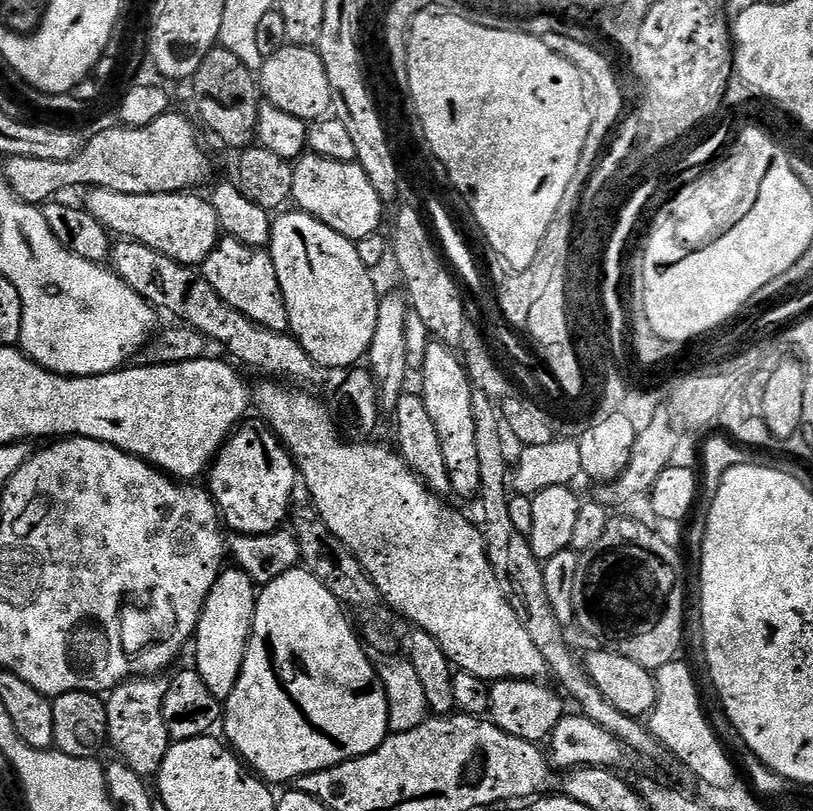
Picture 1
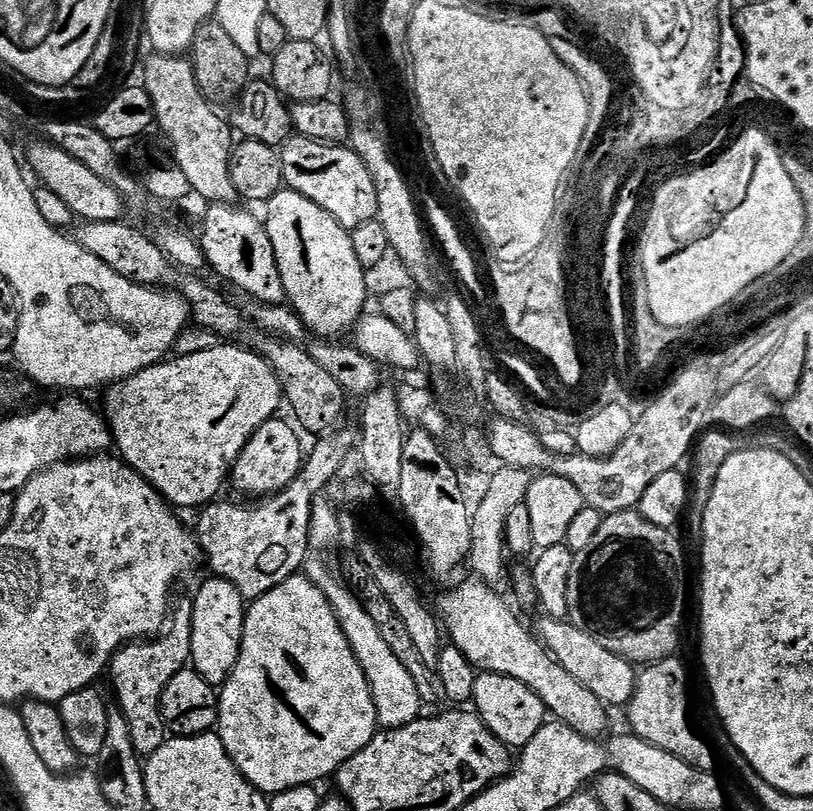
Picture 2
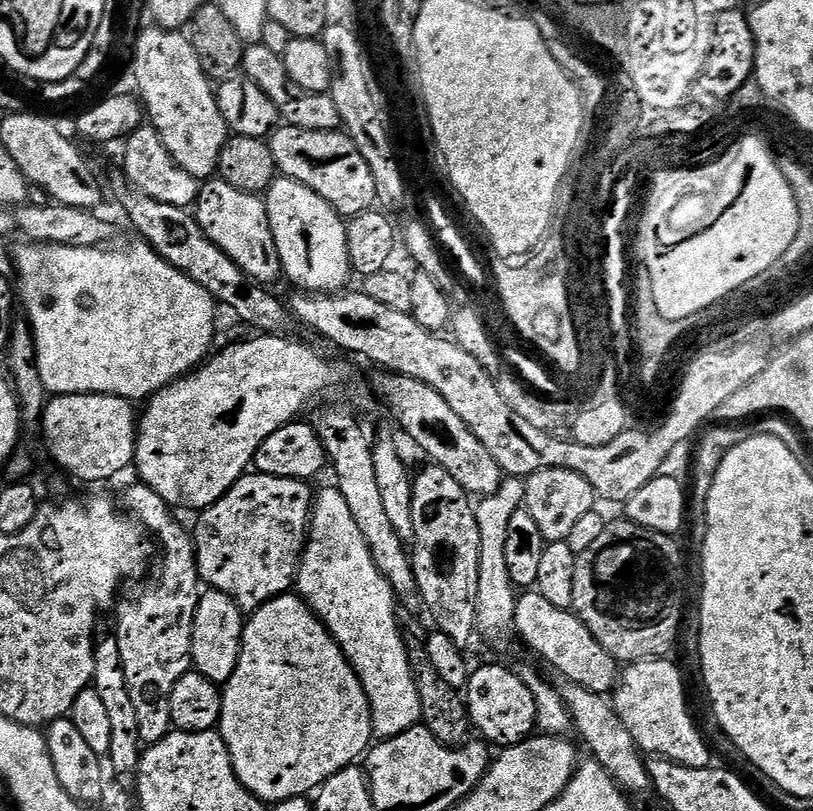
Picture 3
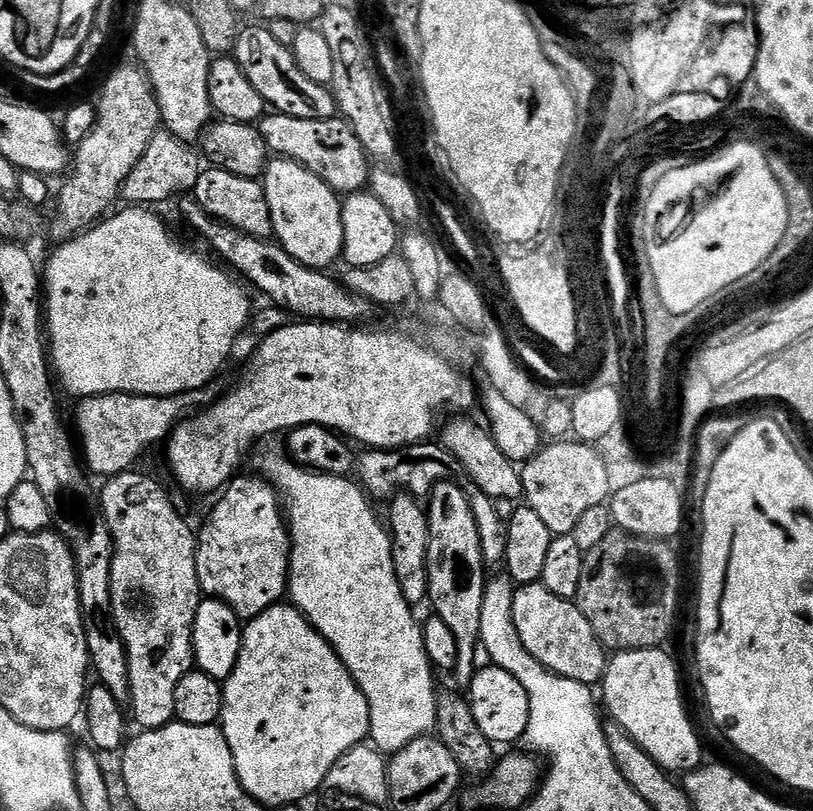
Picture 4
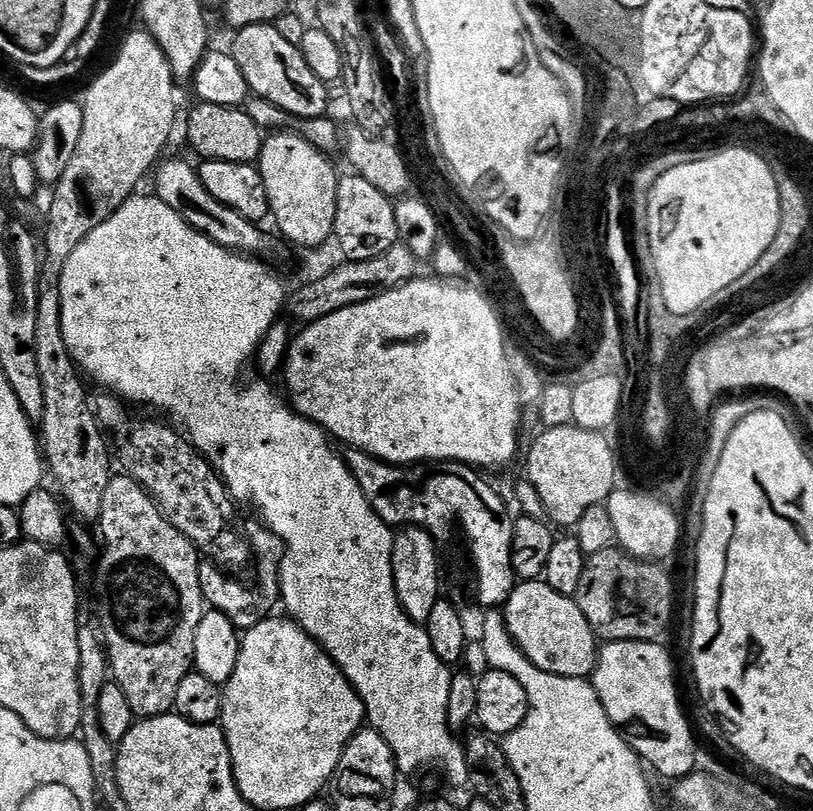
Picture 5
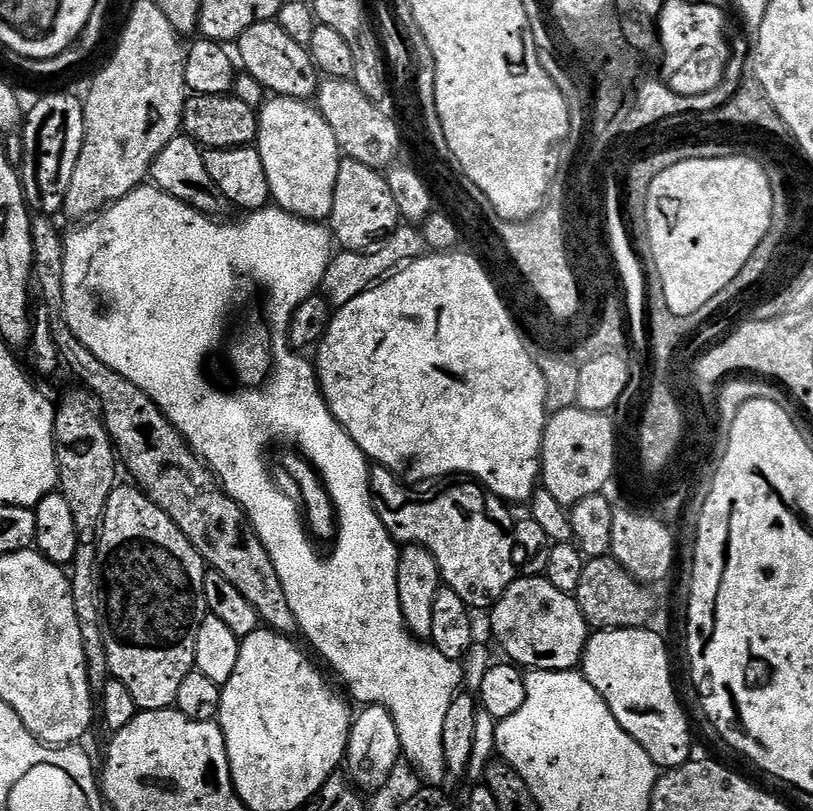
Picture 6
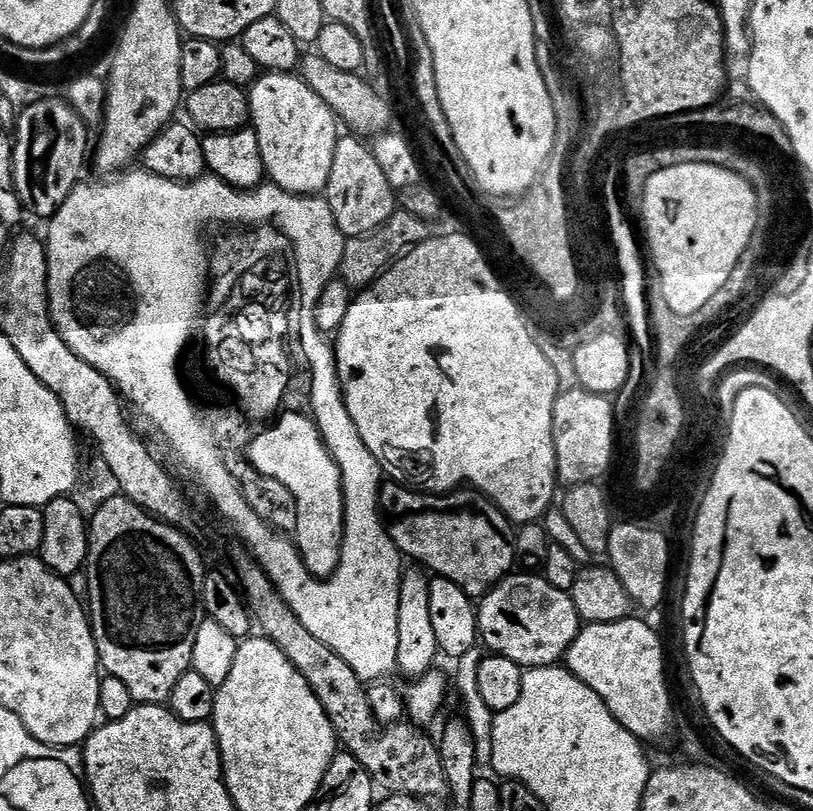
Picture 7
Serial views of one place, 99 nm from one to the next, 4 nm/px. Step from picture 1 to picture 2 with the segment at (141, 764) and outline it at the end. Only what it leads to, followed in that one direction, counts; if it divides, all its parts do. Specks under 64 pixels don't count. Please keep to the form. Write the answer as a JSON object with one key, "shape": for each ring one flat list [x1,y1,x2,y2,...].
{"shape":[[184,622,170,632,147,642,129,643,116,653,110,665,112,684,116,687,115,701,131,728,137,752,144,758,153,756,169,739,170,733,162,718,162,694,170,678,174,678,178,670,189,667,192,658,191,623]]}

